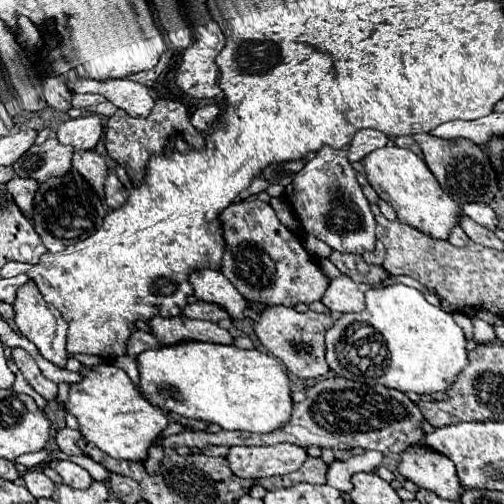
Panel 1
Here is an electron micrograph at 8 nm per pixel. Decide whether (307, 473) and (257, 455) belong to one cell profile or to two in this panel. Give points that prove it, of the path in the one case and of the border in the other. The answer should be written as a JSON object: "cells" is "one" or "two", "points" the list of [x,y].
{"cells":"two","points":[[276,476],[291,474],[292,472],[295,472],[296,470],[298,470],[298,468],[302,467],[302,464],[304,464],[304,462],[309,457]]}

